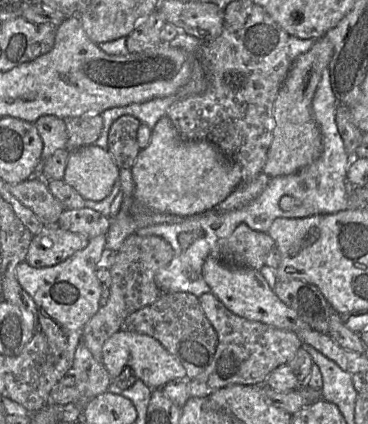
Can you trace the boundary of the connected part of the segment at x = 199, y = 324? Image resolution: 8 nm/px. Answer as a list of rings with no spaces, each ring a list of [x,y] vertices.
[[[187,292],[162,293],[152,304],[131,313],[120,331],[137,332],[157,340],[186,370],[192,380],[210,365],[218,343],[218,335],[205,316],[198,297]]]

